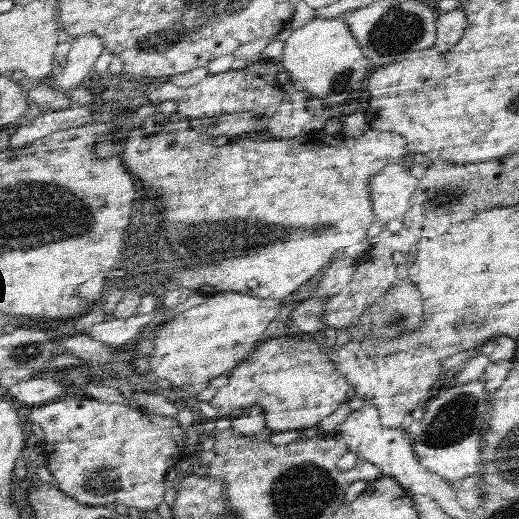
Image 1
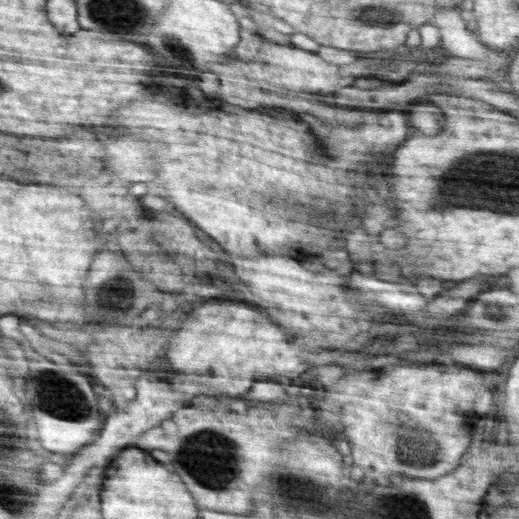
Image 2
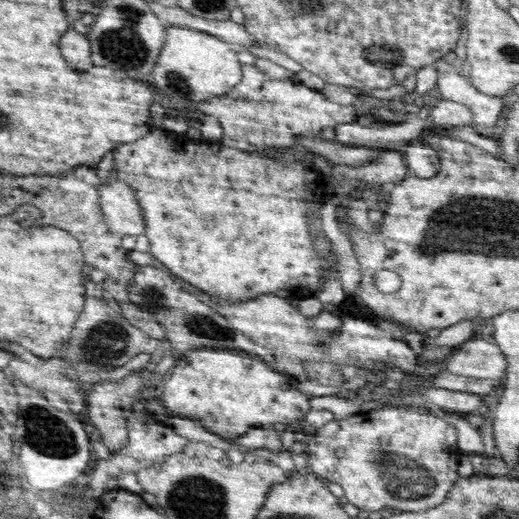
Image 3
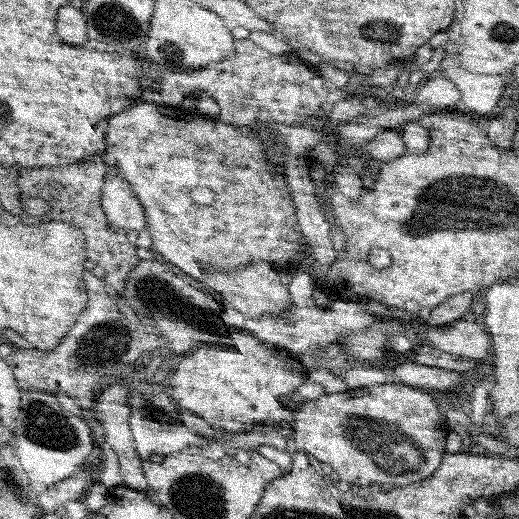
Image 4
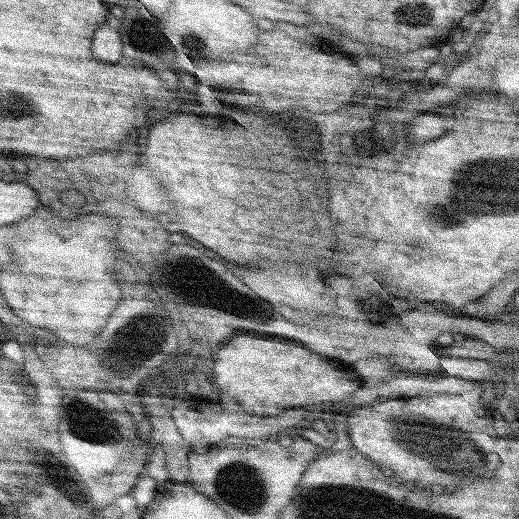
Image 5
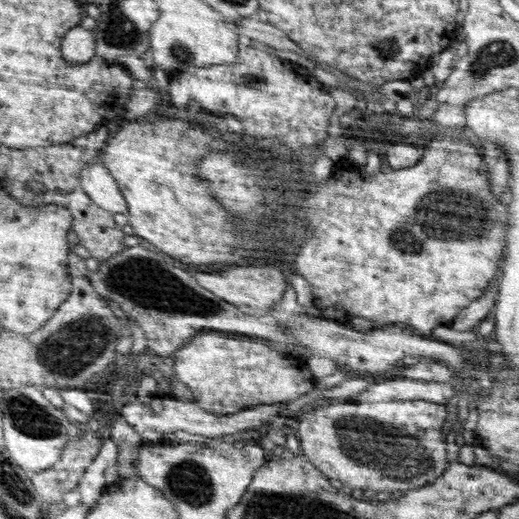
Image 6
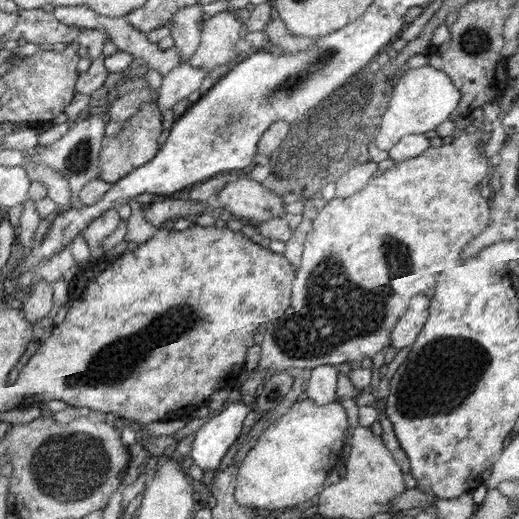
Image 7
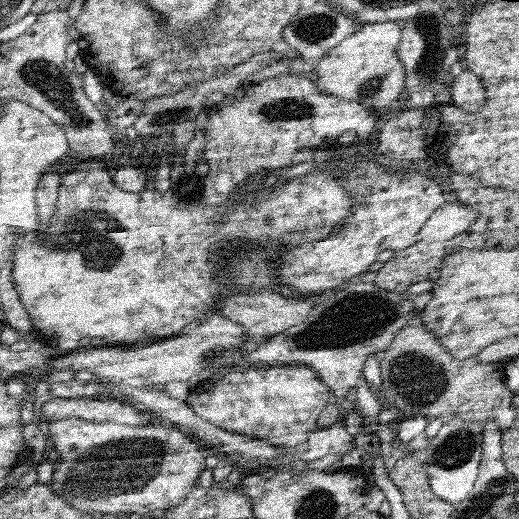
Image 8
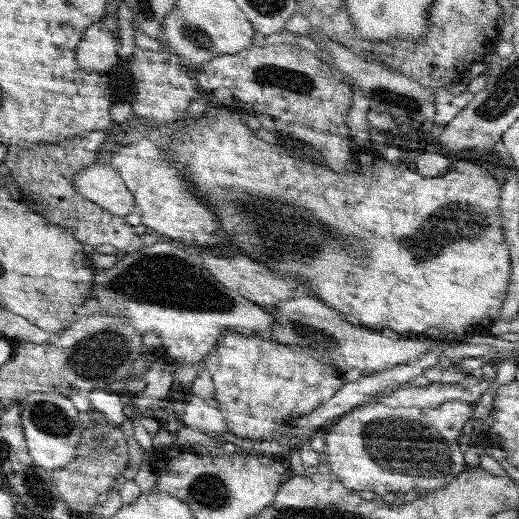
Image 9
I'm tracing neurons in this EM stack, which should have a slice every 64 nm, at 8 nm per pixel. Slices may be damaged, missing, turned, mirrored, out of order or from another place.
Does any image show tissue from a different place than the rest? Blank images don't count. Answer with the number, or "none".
7

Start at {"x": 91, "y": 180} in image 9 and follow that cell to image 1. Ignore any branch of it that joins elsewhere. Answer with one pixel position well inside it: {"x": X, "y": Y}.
{"x": 390, "y": 189}

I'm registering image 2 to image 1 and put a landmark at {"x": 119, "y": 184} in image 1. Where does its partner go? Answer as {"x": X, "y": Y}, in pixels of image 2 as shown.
{"x": 412, "y": 157}

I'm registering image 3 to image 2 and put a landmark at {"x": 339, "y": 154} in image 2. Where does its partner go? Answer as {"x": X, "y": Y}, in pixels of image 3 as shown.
{"x": 340, "y": 190}

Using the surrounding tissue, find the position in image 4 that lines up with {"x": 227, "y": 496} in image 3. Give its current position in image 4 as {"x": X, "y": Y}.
{"x": 231, "y": 493}

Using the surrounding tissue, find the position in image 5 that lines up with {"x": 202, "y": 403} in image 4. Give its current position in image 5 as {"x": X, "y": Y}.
{"x": 243, "y": 391}

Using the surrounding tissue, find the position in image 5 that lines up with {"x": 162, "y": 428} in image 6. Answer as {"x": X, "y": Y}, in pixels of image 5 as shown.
{"x": 208, "y": 432}

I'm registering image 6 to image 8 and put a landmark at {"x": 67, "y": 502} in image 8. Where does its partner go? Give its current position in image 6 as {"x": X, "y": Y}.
{"x": 425, "y": 479}

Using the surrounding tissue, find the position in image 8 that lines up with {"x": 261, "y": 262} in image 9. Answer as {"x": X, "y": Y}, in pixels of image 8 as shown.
{"x": 267, "y": 293}

